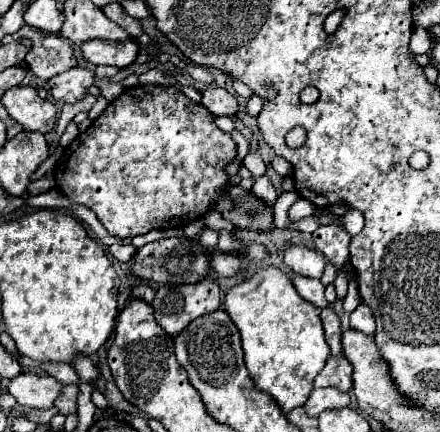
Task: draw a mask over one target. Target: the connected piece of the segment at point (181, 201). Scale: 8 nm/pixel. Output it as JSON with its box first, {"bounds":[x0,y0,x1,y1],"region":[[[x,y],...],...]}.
{"bounds":[54,86,236,238],"region":[[[134,86],[134,88],[128,88],[124,90],[116,100],[112,100],[108,104],[108,108],[102,112],[102,116],[98,116],[92,126],[80,134],[62,154],[62,158],[56,162],[56,168],[54,168],[54,178],[56,178],[56,186],[58,190],[68,196],[72,202],[76,204],[84,204],[88,206],[92,212],[96,212],[98,220],[104,224],[104,228],[108,230],[110,236],[116,236],[116,238],[132,238],[132,236],[138,236],[138,234],[146,234],[148,230],[154,230],[154,228],[166,228],[166,226],[172,226],[172,228],[178,228],[182,226],[184,222],[188,224],[190,220],[194,218],[200,218],[206,214],[208,210],[208,204],[210,200],[214,198],[214,194],[224,186],[226,182],[226,174],[224,174],[224,166],[236,156],[236,144],[234,140],[230,138],[230,134],[222,132],[220,128],[216,128],[210,112],[202,106],[202,104],[194,104],[188,96],[184,96],[182,92],[178,92],[176,88],[166,88],[166,86]]]}

